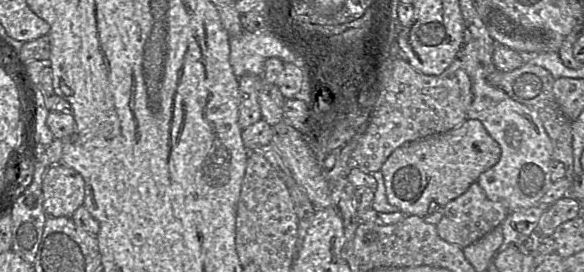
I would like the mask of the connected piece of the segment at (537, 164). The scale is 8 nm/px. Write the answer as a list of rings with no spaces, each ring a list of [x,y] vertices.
[[[465,29],[465,42],[457,59],[462,63],[472,84],[473,102],[467,117],[479,120],[501,148],[498,163],[483,172],[477,183],[490,200],[501,202],[509,211],[538,206],[553,184],[549,168],[553,159],[553,144],[538,113],[513,100],[488,81],[486,69],[479,61],[477,43],[468,29]]]

